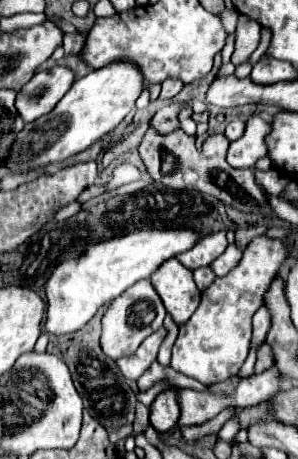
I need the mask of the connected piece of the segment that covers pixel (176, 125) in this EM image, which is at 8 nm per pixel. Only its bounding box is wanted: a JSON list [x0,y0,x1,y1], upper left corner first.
[150,103,186,133]

